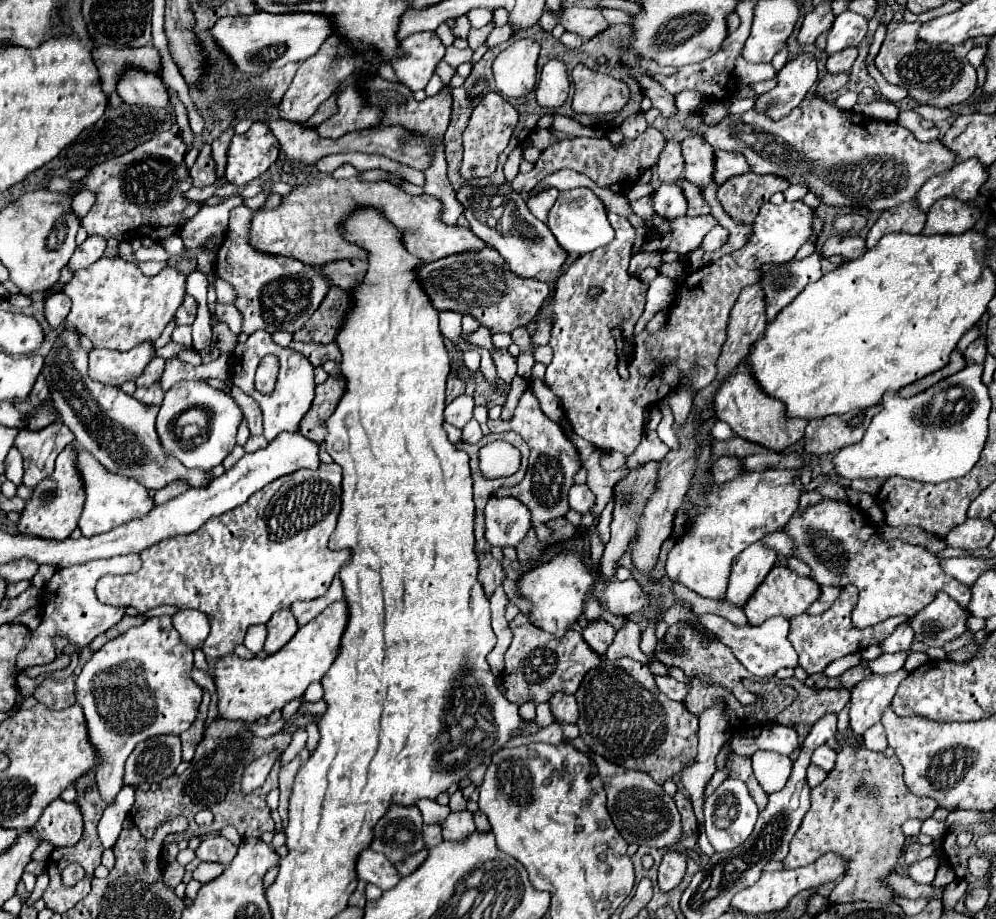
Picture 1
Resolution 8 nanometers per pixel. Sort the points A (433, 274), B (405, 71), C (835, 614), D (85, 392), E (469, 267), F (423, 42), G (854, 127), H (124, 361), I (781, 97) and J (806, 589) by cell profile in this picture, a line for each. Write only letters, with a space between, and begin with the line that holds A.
A E
B F
C
D
G
H
I
J

